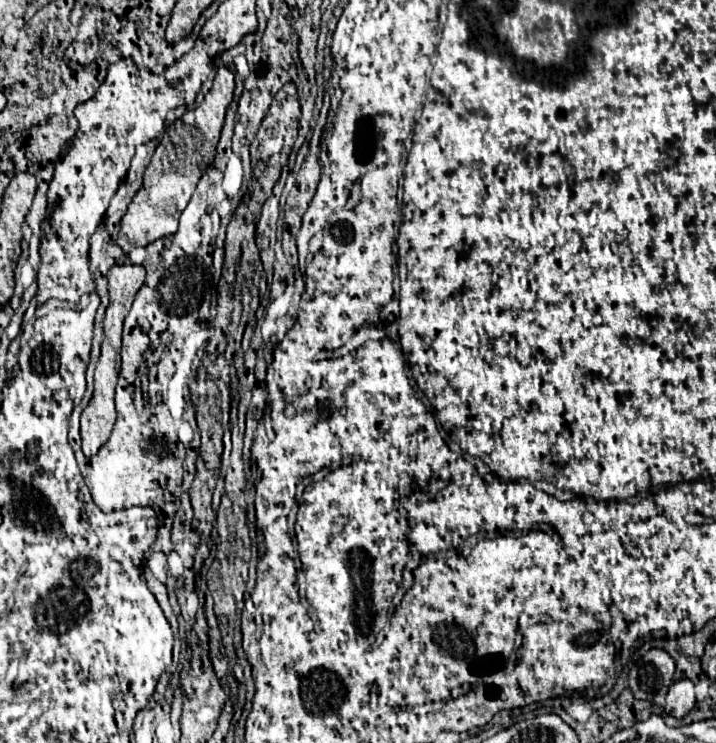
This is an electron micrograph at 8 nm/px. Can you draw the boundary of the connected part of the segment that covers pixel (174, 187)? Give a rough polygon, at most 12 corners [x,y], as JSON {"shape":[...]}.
{"shape":[[234,73],[164,131],[120,221],[124,253],[172,235],[214,161]]}

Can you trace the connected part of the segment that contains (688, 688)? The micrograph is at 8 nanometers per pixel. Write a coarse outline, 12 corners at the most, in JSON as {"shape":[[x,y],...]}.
{"shape":[[694,683],[670,685],[664,711],[682,719],[696,705]]}

